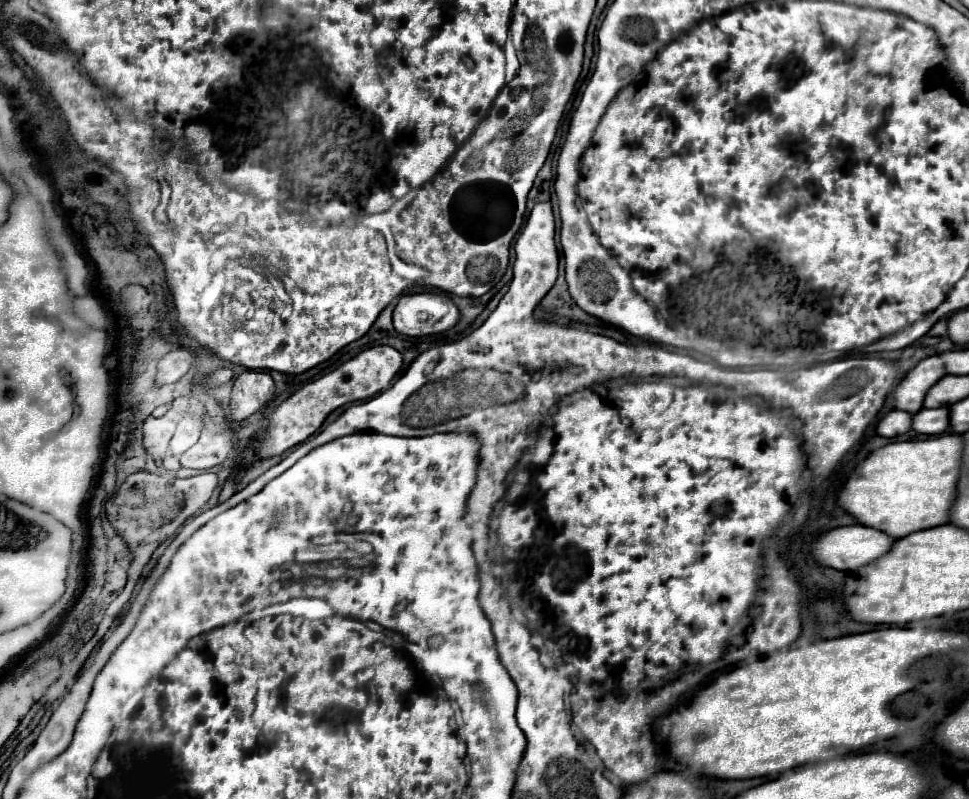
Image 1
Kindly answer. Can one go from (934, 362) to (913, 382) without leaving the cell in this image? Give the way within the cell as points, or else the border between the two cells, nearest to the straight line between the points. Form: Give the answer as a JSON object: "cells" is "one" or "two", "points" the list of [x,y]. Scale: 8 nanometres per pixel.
{"cells":"one","points":[[919,368]]}

